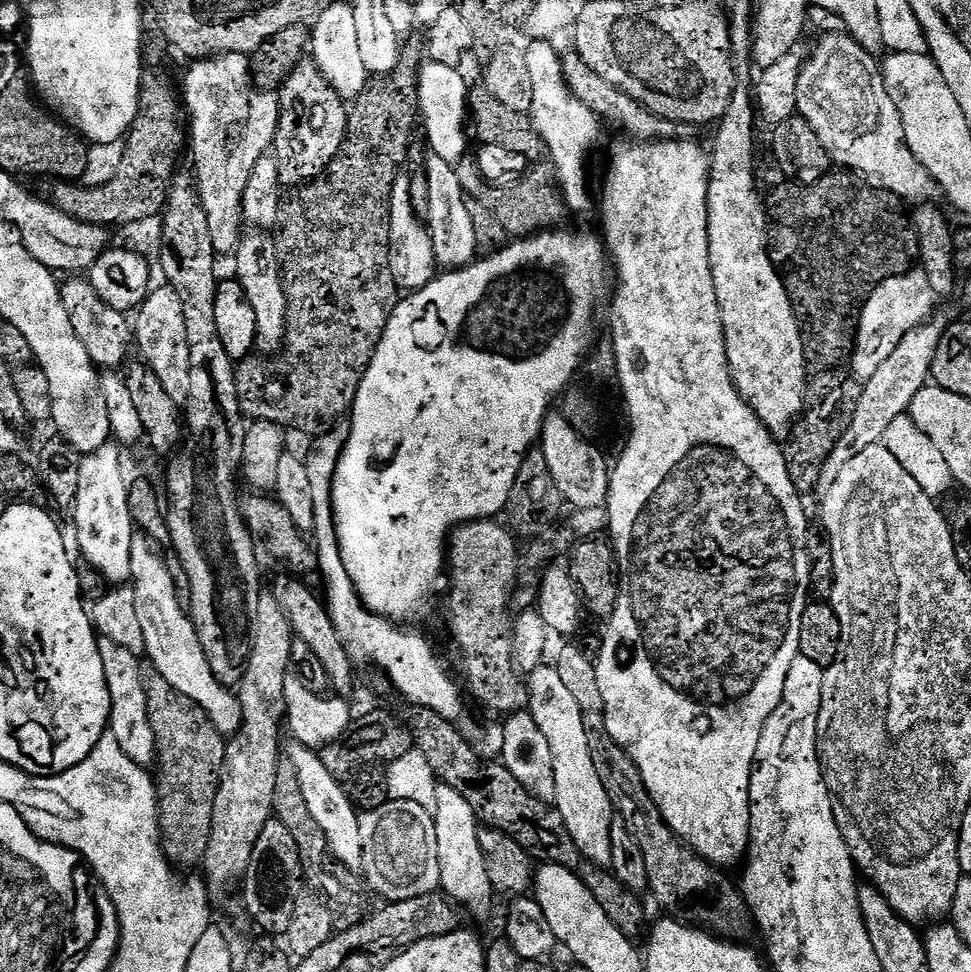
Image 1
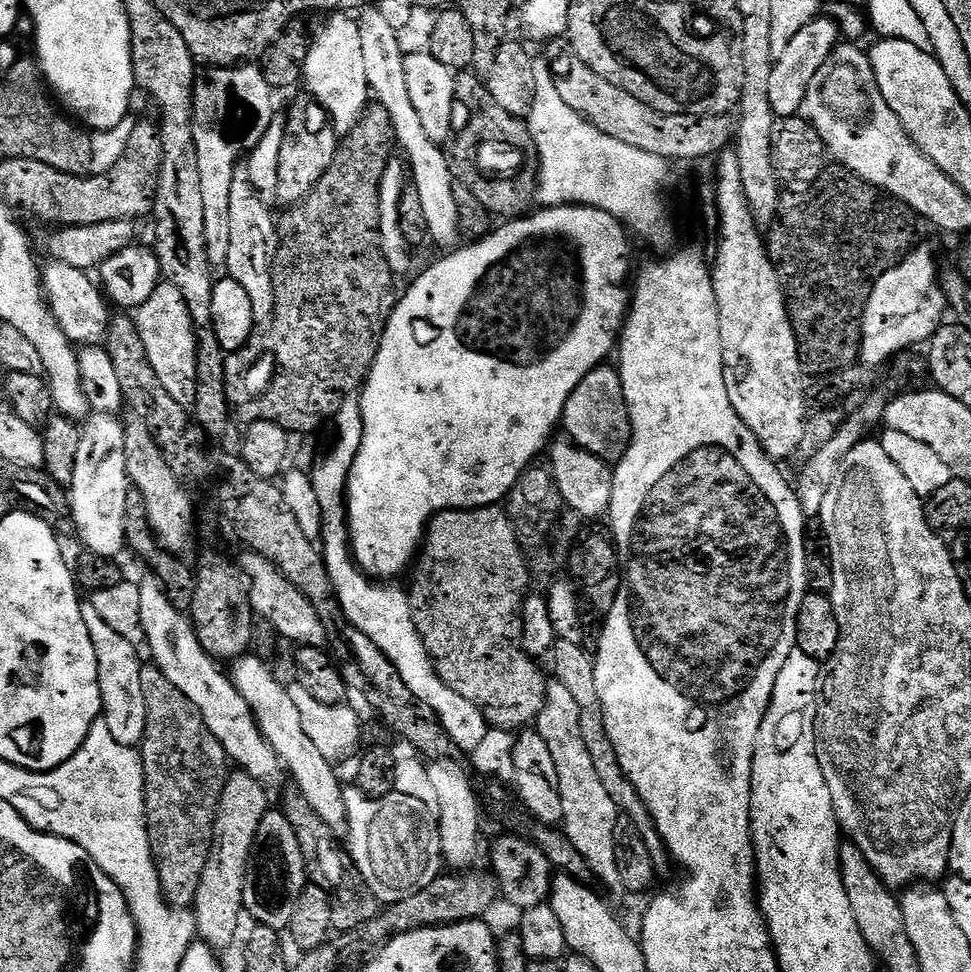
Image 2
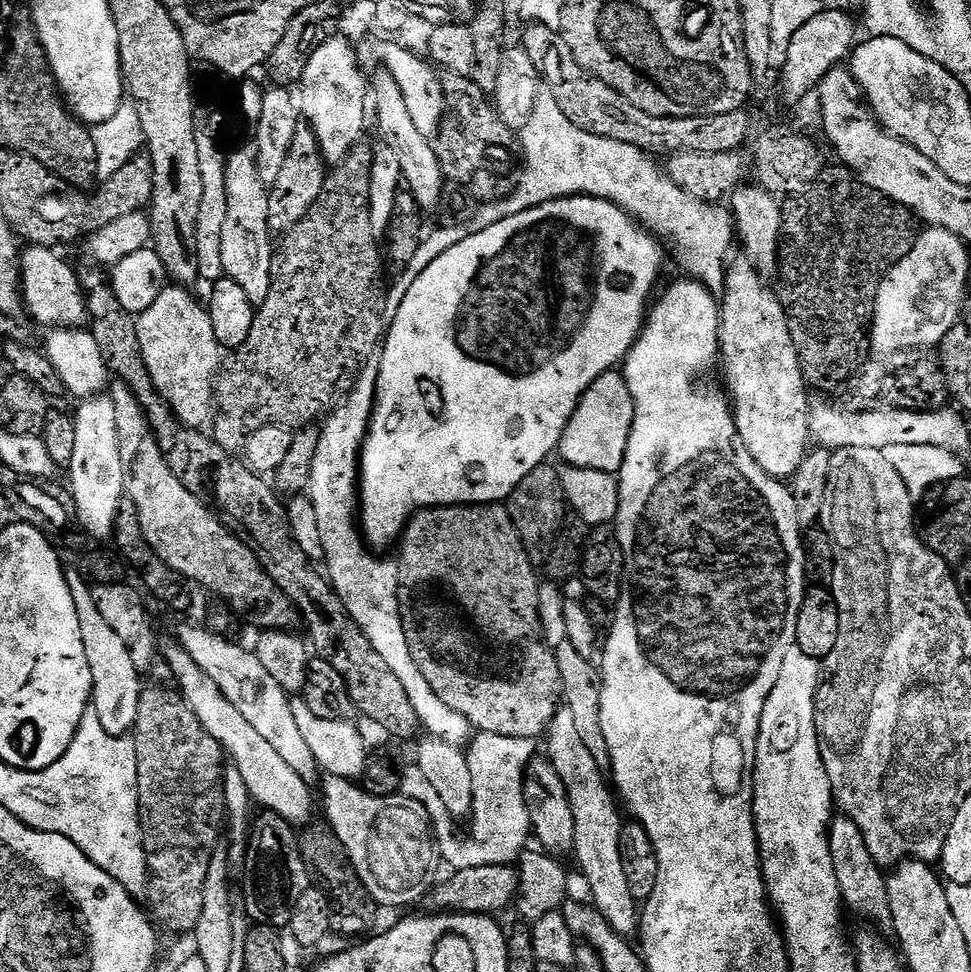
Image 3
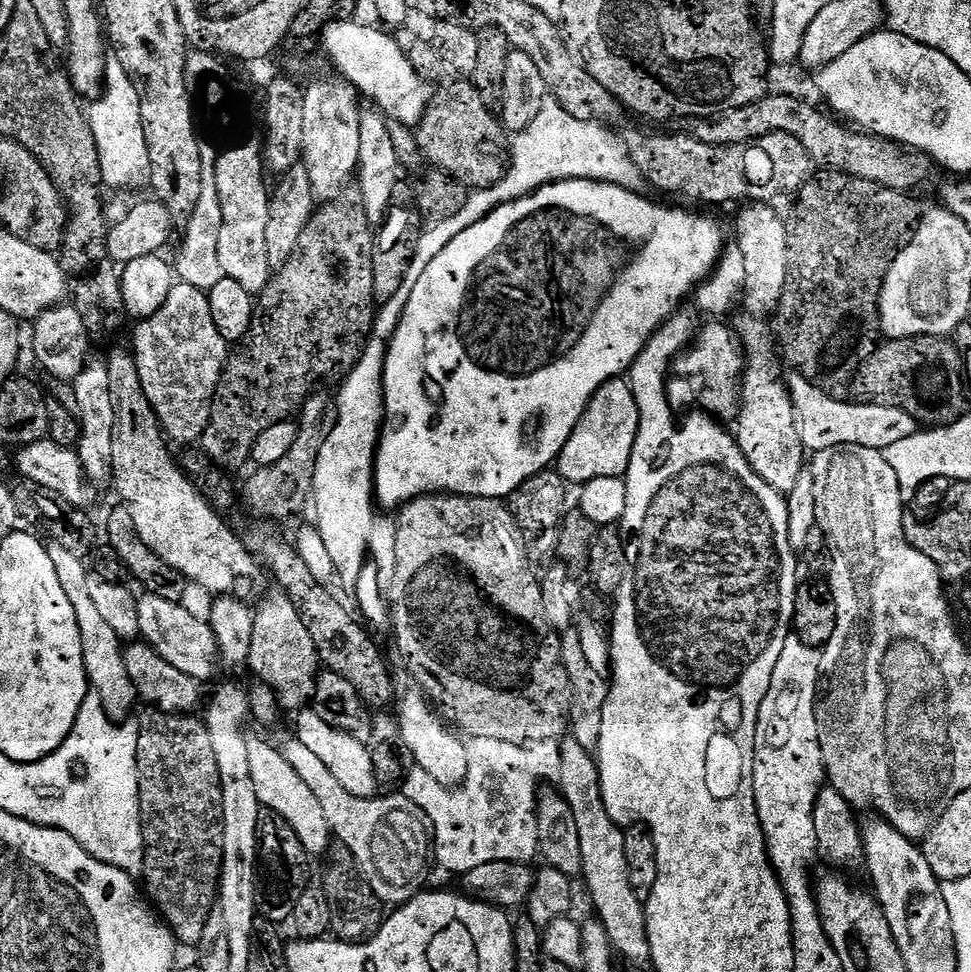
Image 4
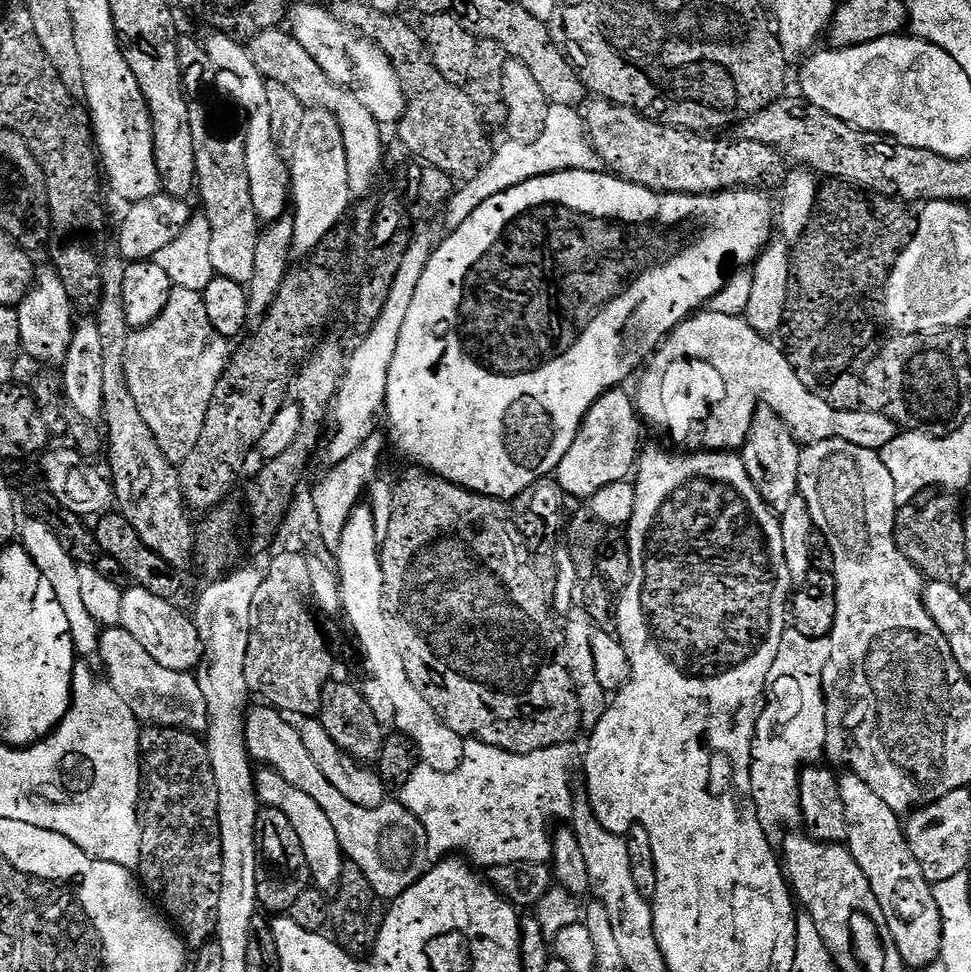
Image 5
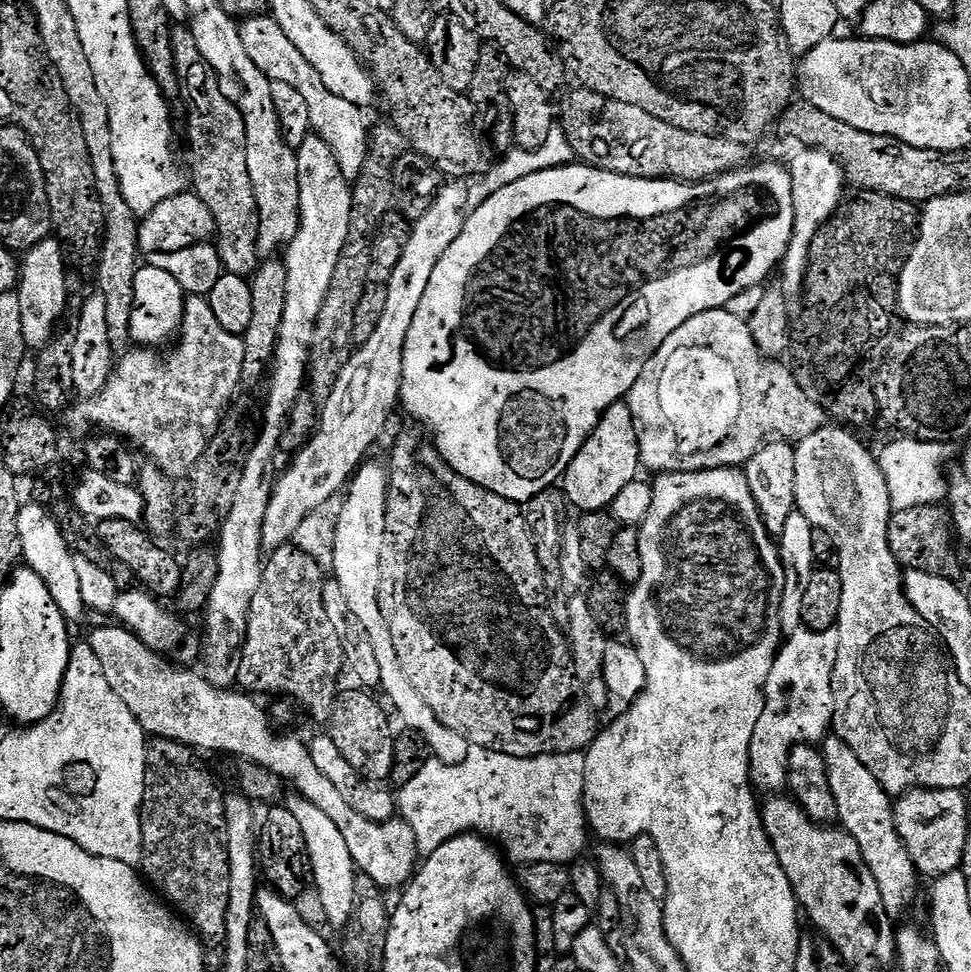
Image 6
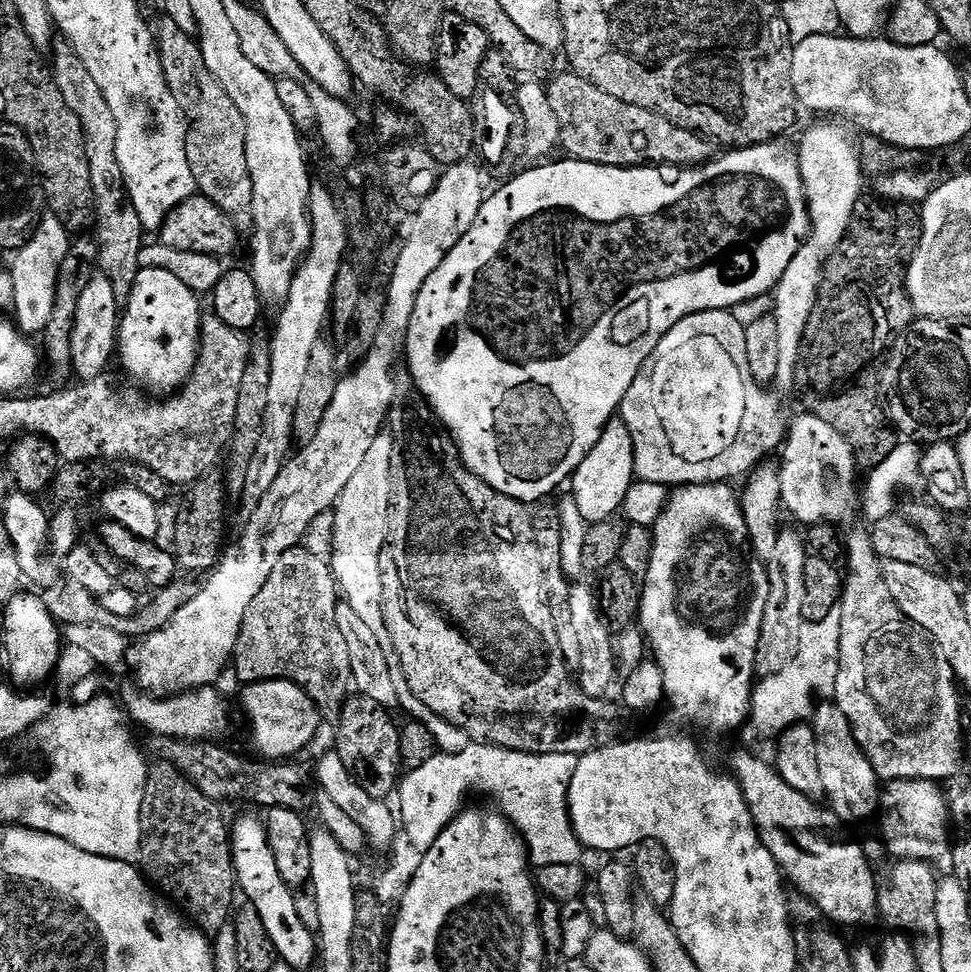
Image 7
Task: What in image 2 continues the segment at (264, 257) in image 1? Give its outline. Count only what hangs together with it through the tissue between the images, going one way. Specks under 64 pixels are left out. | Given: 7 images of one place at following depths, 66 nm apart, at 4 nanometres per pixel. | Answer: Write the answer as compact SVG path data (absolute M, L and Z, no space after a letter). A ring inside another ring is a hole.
M238 165L231 184L228 217L232 230L225 269L229 279L238 282L245 288L246 294L250 294L250 307L254 310L254 318L258 322L271 321L274 314L276 295L273 290L272 261L280 243L277 223L274 216L272 220L264 205L265 201L251 186L247 165Z

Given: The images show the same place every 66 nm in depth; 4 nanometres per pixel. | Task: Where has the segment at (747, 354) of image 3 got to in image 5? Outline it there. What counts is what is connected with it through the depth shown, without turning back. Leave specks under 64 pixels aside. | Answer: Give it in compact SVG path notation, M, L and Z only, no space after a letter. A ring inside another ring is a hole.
M757 411L756 417L752 420L748 441L744 443L742 449L742 459L746 466L746 474L750 474L750 482L754 482L758 494L762 494L768 507L777 513L784 512L786 506L790 506L790 502L798 494L801 451L801 445L797 444L795 436L775 412Z

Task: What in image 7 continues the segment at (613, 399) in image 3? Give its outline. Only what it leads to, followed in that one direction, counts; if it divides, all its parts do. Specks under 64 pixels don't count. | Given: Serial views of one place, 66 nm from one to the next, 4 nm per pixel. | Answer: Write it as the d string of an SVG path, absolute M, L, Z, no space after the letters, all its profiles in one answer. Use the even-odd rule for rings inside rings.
M613 418L598 442L586 454L570 477L570 495L575 498L582 517L589 525L617 515L624 507L626 494L632 489L636 467L633 462L632 439L624 428L623 420Z

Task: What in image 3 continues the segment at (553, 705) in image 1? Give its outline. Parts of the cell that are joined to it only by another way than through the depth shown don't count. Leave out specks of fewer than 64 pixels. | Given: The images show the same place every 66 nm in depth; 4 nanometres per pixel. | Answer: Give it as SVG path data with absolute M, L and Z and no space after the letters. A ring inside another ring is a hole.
M567 706L560 707L548 723L547 740L547 759L565 783L570 807L574 812L574 855L576 854L580 872L592 891L591 903L619 936L635 937L642 912L638 907L636 895L630 890L630 882L626 882L626 870L622 870L622 819L620 820L621 809L618 807L617 797L598 762L594 762L594 754L590 754L586 742L582 742L574 722L574 714Z

